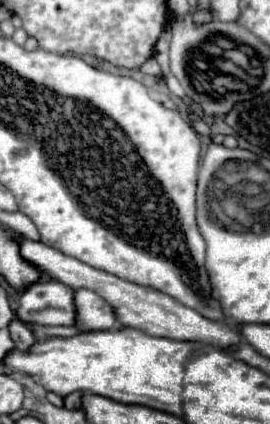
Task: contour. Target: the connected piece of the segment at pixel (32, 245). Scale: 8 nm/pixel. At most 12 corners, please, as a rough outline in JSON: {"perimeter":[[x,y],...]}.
{"perimeter":[[42,242],[22,258],[74,290],[98,292],[118,322],[218,348],[240,334],[168,294],[144,290]]}

